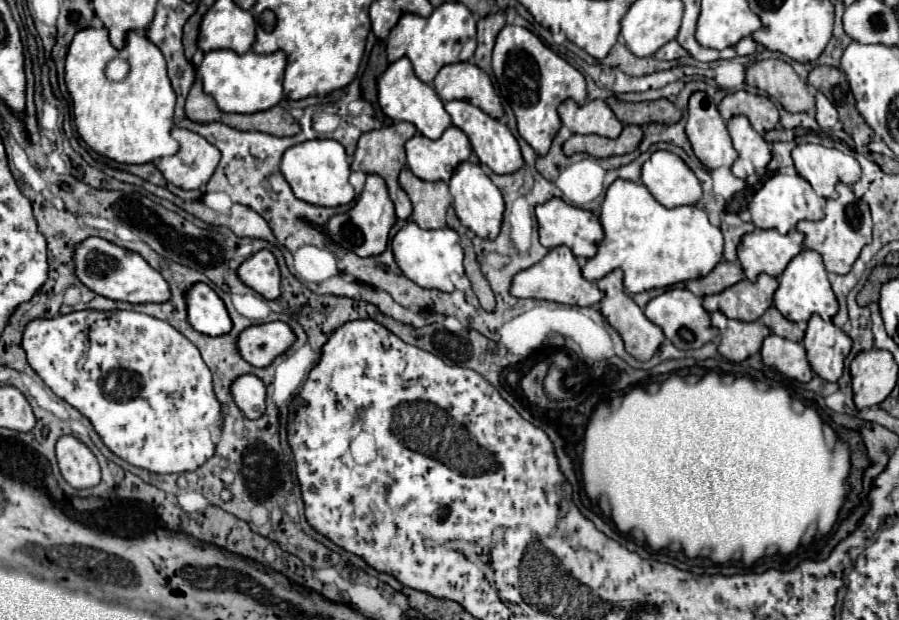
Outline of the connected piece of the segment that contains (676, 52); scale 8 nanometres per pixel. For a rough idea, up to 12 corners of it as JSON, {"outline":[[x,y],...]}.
{"outline":[[673,39],[653,57],[659,61],[675,61],[687,51]]}

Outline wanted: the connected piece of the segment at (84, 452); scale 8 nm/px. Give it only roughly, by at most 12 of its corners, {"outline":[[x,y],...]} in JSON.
{"outline":[[73,435],[59,437],[59,471],[71,487],[99,483],[97,457]]}

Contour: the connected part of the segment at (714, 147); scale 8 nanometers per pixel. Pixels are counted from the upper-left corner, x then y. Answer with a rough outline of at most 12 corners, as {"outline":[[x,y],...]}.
{"outline":[[707,93],[691,95],[685,133],[707,169],[731,167],[737,151]]}

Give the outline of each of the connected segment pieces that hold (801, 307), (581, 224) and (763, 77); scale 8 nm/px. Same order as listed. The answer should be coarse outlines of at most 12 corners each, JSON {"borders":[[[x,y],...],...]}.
{"borders":[[[805,249],[779,277],[775,307],[793,323],[839,311],[819,253]],[[563,199],[537,205],[539,241],[595,257],[605,235],[595,213]],[[781,59],[753,63],[745,83],[789,113],[811,111],[815,97]]]}

